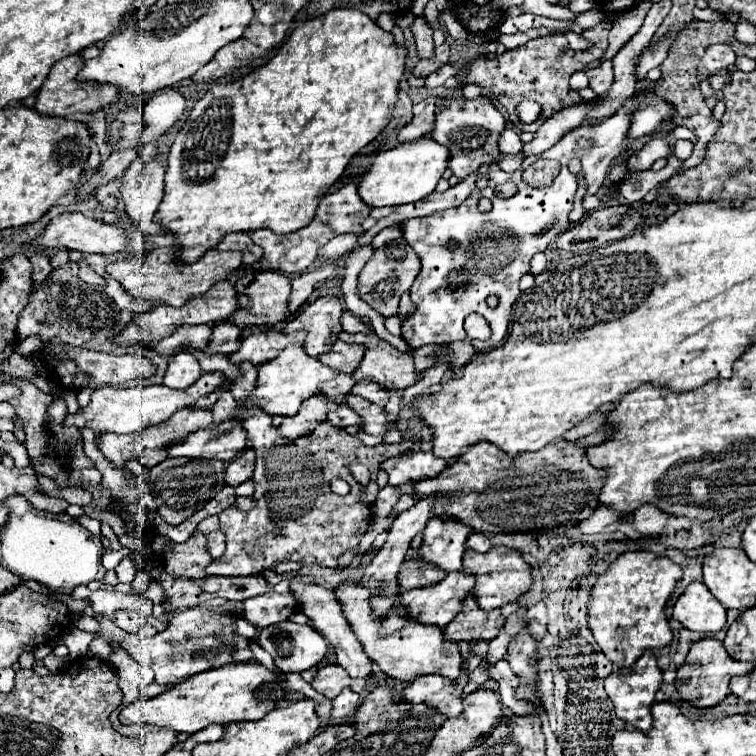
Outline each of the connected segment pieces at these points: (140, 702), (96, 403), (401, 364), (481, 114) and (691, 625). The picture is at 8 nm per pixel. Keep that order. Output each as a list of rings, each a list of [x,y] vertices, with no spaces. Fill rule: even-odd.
[[[250,662],[250,666],[222,666],[222,670],[206,670],[206,674],[194,674],[194,678],[188,678],[154,698],[138,698],[122,708],[118,720],[122,724],[138,726],[154,724],[184,734],[194,734],[208,724],[226,726],[232,722],[260,720],[286,696],[286,690],[280,688],[280,676],[282,674],[268,672],[258,662]]]
[[[210,372],[204,374],[194,386],[186,390],[170,390],[168,386],[134,386],[134,388],[98,388],[92,392],[92,398],[86,408],[80,408],[76,414],[68,414],[64,420],[64,426],[78,426],[78,428],[92,428],[94,432],[116,432],[116,434],[126,434],[126,432],[136,432],[144,426],[158,424],[168,420],[174,412],[186,408],[186,404],[196,402],[198,398],[218,390],[222,386],[224,376],[220,372]]]
[[[340,332],[336,338],[348,344],[362,344],[366,348],[360,366],[352,374],[356,382],[372,380],[378,382],[382,388],[396,388],[398,392],[402,392],[420,380],[420,376],[416,376],[414,372],[412,354],[400,354],[396,348],[392,348],[376,334]]]
[[[456,90],[456,92],[450,92],[438,106],[430,138],[434,138],[438,144],[448,148],[450,152],[448,168],[452,170],[454,176],[464,180],[468,174],[474,174],[482,164],[498,160],[500,150],[494,150],[494,148],[504,128],[506,128],[506,118],[494,108],[494,104],[486,96],[468,100],[462,96],[462,92]]]
[[[692,582],[674,604],[672,618],[694,632],[720,632],[726,610],[702,582]]]

